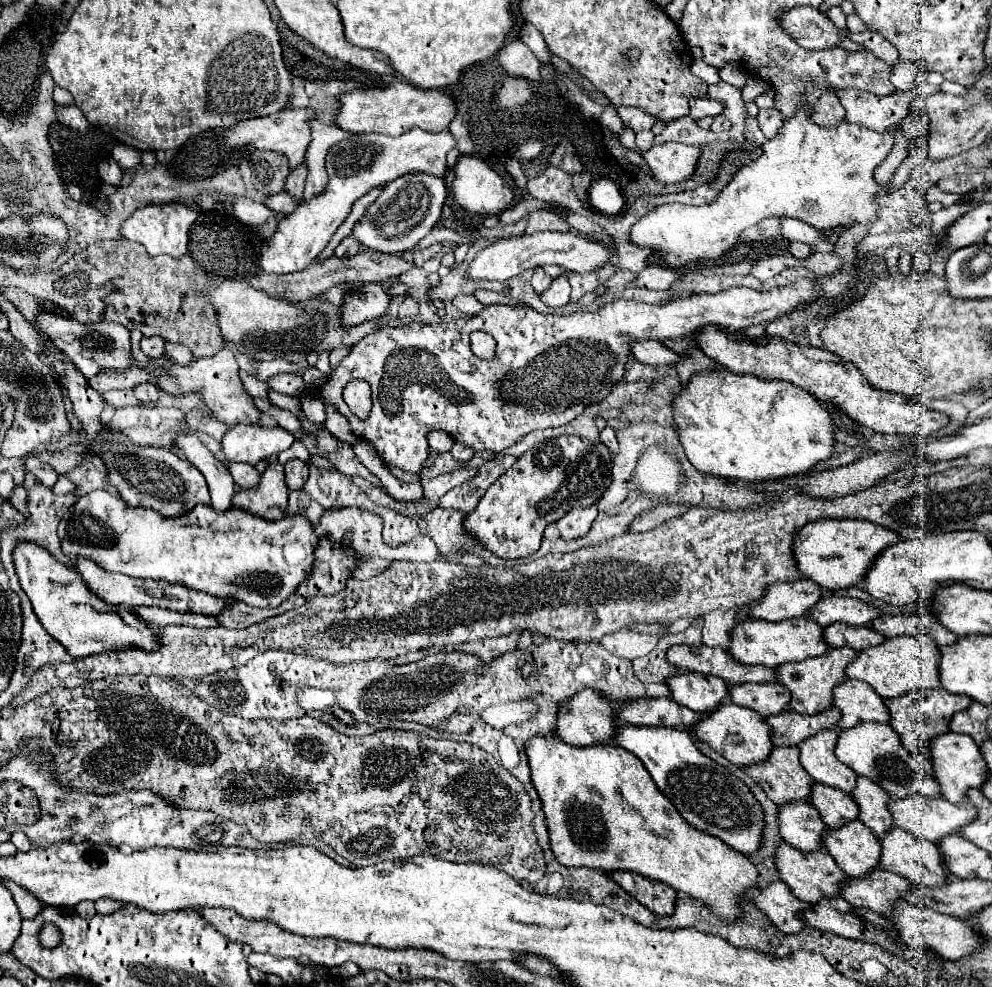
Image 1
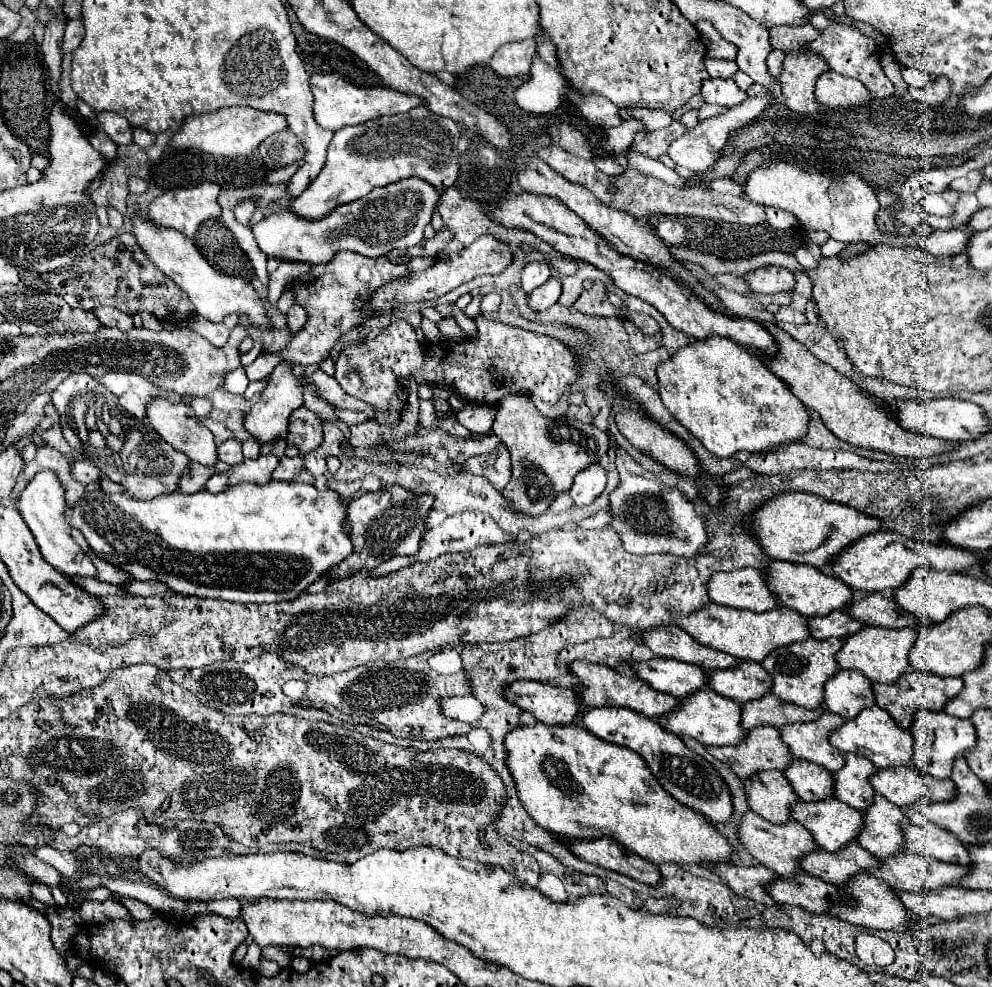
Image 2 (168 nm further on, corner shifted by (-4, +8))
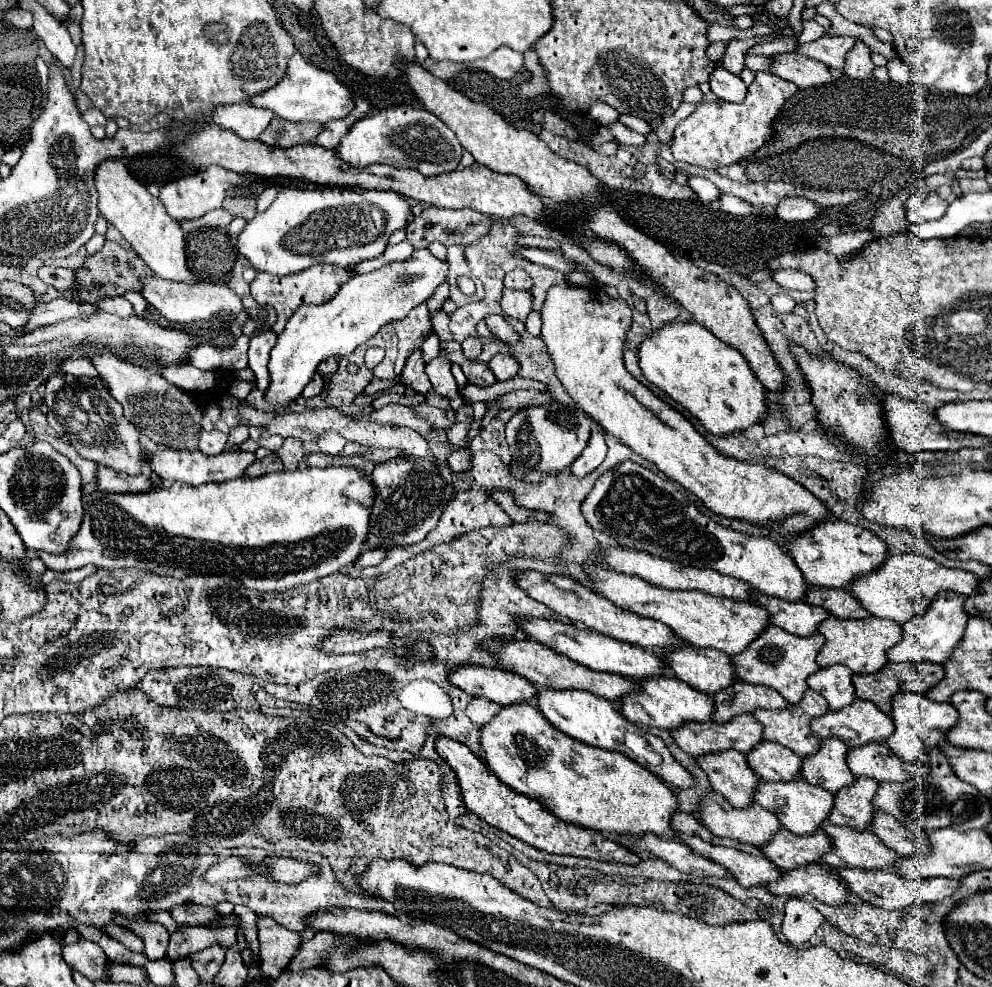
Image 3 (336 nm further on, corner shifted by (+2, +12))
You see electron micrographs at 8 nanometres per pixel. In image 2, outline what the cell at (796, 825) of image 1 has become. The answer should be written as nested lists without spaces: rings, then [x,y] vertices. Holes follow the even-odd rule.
[[[757,772],[751,778],[743,778],[743,790],[747,794],[749,808],[773,824],[787,822],[791,818],[789,804],[793,804],[793,800],[799,800],[797,794],[793,794],[793,788],[789,786],[789,782],[785,780],[781,772]]]

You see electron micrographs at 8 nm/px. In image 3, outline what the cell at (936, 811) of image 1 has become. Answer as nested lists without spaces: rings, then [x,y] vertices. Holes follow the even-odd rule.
[[[867,744],[863,748],[853,748],[847,754],[847,764],[855,776],[867,776],[877,782],[905,782],[912,777],[907,770],[914,768],[914,765],[895,756],[887,744]]]

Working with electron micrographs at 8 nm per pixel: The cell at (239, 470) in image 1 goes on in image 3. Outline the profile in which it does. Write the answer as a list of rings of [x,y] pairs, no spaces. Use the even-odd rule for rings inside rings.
[[[211,430],[211,432],[201,432],[201,440],[199,440],[199,450],[207,456],[217,456],[225,450],[227,444],[227,434],[219,432],[219,430]]]

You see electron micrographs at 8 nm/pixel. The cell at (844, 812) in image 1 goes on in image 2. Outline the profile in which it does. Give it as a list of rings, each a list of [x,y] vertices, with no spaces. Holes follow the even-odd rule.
[[[793,758],[783,770],[783,776],[787,778],[789,786],[793,786],[793,792],[801,796],[801,800],[823,800],[833,796],[831,772],[819,764]]]

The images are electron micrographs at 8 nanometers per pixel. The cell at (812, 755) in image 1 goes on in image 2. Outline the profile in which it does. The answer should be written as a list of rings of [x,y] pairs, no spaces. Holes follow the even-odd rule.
[[[825,710],[813,722],[795,722],[781,726],[781,740],[789,746],[791,754],[809,762],[815,762],[829,772],[837,772],[843,766],[843,756],[829,744],[829,732],[839,728],[845,718]]]

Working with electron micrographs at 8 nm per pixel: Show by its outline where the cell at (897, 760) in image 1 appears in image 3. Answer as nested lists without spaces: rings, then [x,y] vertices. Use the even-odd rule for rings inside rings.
[[[857,698],[853,704],[849,704],[847,708],[839,710],[839,712],[837,712],[837,710],[829,710],[829,712],[823,714],[821,718],[815,718],[815,720],[811,722],[811,730],[813,730],[821,740],[839,738],[839,740],[843,740],[849,748],[859,748],[859,746],[865,746],[865,744],[871,744],[871,742],[883,744],[883,742],[895,732],[895,724],[893,724],[893,720],[891,720],[887,714],[883,714],[875,704]]]

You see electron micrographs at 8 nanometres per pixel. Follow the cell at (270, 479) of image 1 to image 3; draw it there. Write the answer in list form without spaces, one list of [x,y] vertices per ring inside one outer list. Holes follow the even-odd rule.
[[[159,446],[157,452],[153,452],[149,458],[149,466],[153,472],[157,472],[169,484],[179,480],[179,482],[185,482],[191,486],[199,486],[199,484],[207,484],[207,482],[225,482],[225,480],[241,478],[241,476],[245,476],[245,470],[255,460],[257,458],[253,452],[223,452],[219,456],[205,456],[199,450],[197,452],[183,452],[183,450]]]

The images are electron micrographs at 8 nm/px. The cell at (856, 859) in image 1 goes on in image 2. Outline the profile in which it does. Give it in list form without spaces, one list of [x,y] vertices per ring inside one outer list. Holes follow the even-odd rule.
[[[825,798],[819,802],[797,800],[789,810],[791,818],[811,832],[815,844],[829,852],[855,840],[863,822],[861,812],[837,798]]]

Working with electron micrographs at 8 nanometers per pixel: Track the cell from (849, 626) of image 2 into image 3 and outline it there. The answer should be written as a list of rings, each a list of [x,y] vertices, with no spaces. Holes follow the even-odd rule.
[[[763,594],[757,596],[757,602],[769,610],[775,626],[779,626],[795,636],[815,634],[819,624],[831,616],[831,612],[827,612],[819,606],[811,606],[807,602],[793,602],[791,604],[791,602],[775,600],[775,598],[769,598]]]

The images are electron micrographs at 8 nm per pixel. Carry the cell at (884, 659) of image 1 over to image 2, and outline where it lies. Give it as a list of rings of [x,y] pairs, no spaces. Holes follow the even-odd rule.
[[[863,626],[861,632],[855,632],[853,636],[845,638],[843,648],[837,652],[835,660],[837,660],[839,668],[859,670],[871,682],[893,684],[893,680],[897,680],[909,668],[907,654],[913,648],[915,640],[917,640],[917,632],[913,628],[885,630],[885,628],[879,628],[879,626]]]

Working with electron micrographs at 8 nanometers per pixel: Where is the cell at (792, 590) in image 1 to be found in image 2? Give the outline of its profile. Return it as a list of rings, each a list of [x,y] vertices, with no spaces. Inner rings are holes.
[[[755,568],[713,574],[707,582],[707,594],[713,602],[731,608],[745,608],[753,612],[777,608],[777,600],[767,588],[761,570]]]

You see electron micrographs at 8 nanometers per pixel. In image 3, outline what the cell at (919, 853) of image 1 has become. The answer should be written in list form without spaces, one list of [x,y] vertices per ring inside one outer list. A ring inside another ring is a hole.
[[[857,778],[851,788],[835,794],[835,806],[831,810],[829,822],[835,826],[857,828],[859,832],[871,830],[875,816],[873,798],[877,794],[877,788],[879,784],[875,780]]]

